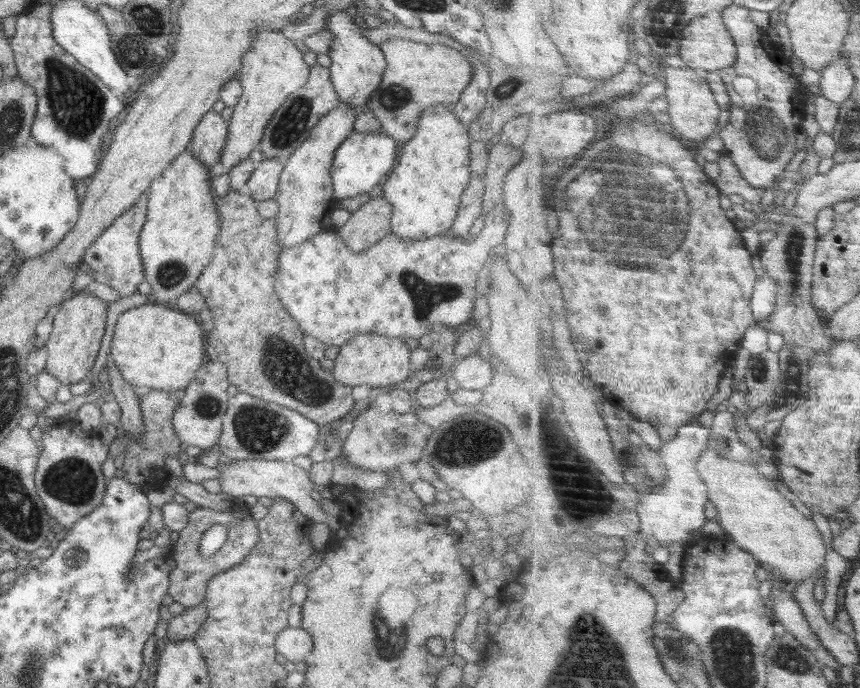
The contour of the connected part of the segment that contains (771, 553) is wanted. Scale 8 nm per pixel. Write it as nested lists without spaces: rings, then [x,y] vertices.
[[[708,448],[695,465],[699,470],[698,475],[702,476],[709,486],[711,502],[719,511],[717,521],[732,540],[736,540],[743,549],[755,555],[764,567],[773,570],[786,583],[793,586],[824,573],[829,550],[820,527],[814,519],[806,518],[786,496],[782,496],[780,490],[776,490],[776,486],[758,470],[754,463],[735,461],[722,456],[717,450]]]

